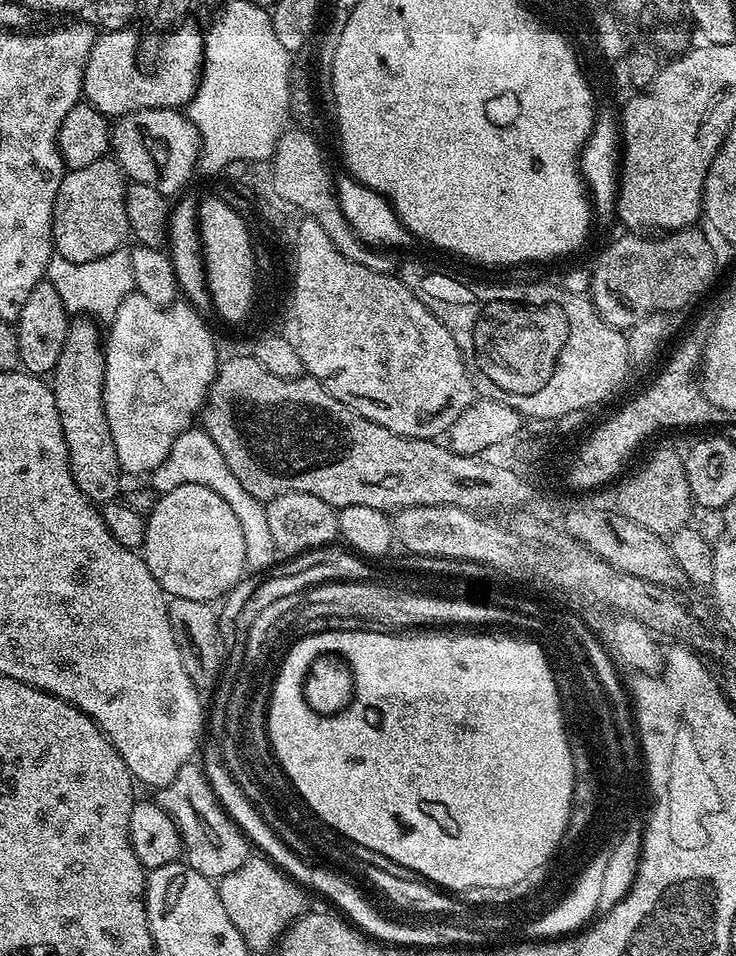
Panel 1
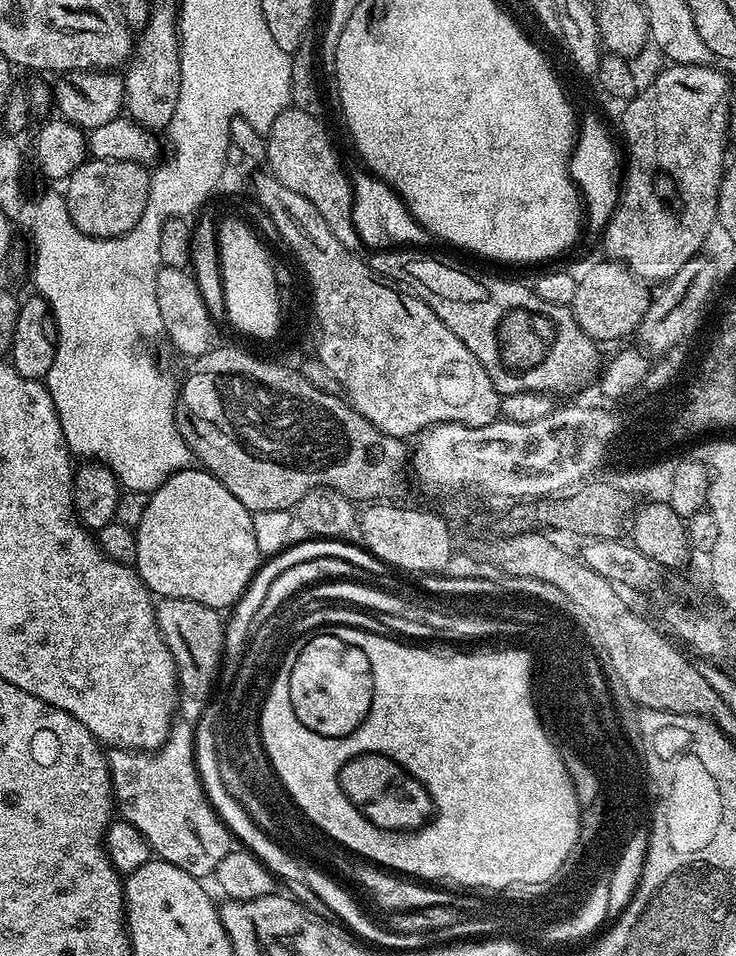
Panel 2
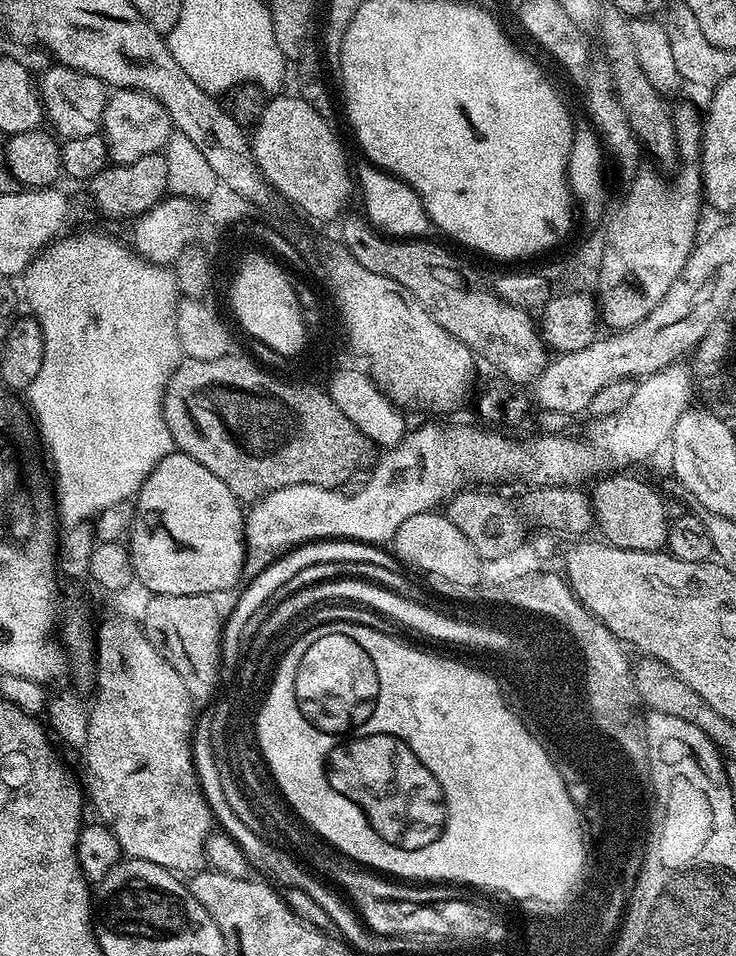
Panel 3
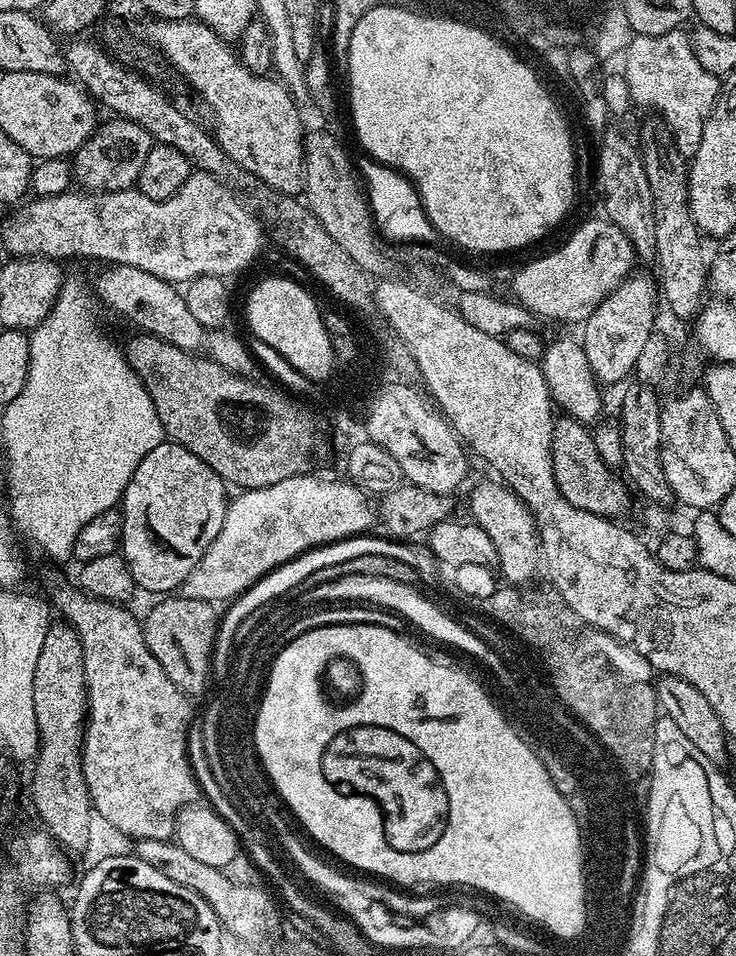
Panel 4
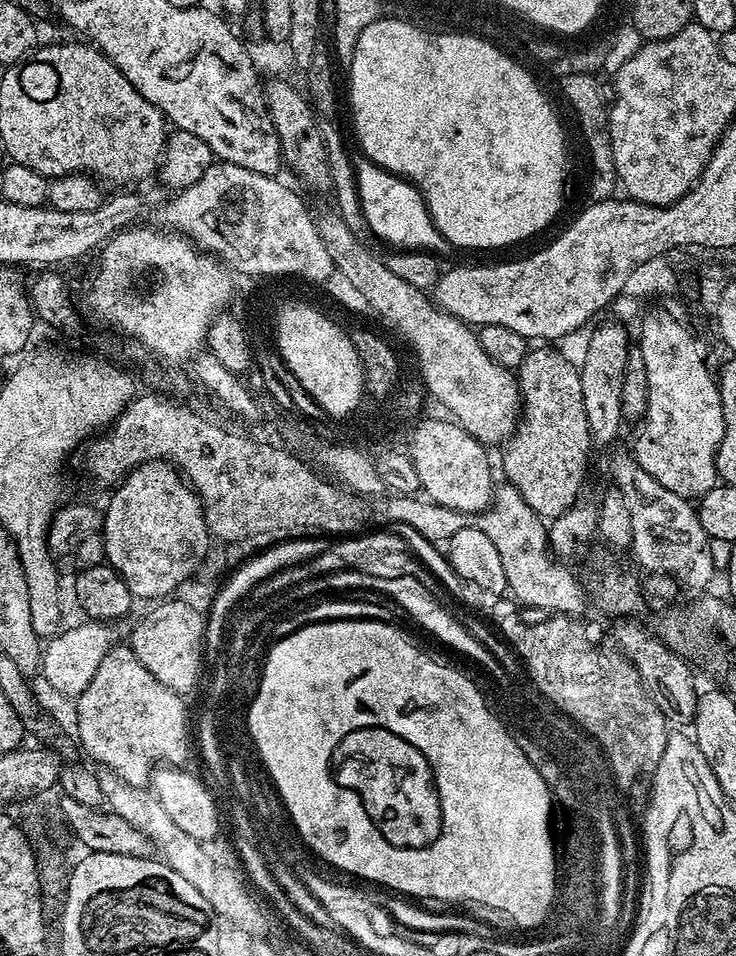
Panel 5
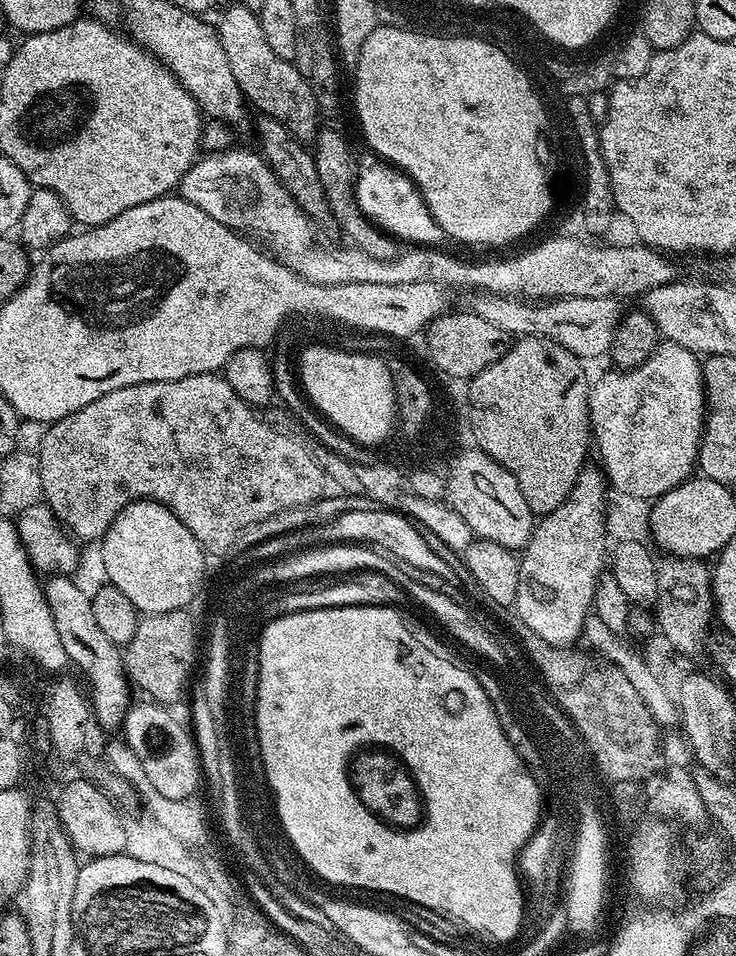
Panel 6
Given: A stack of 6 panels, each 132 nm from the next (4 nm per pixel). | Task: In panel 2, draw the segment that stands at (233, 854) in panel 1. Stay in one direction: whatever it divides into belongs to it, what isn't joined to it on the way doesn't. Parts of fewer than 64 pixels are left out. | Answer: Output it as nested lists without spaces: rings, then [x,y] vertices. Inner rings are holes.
[[[177,719],[159,748],[155,750],[112,748],[107,753],[107,758],[114,804],[122,819],[130,822],[130,826],[134,826],[134,830],[138,830],[138,834],[146,838],[149,849],[159,859],[178,866],[178,870],[186,870],[186,874],[191,876],[211,877],[218,862],[222,862],[226,854],[234,851],[234,837],[212,803],[208,801],[208,795],[204,793],[204,783],[196,773],[196,738],[193,725]]]

